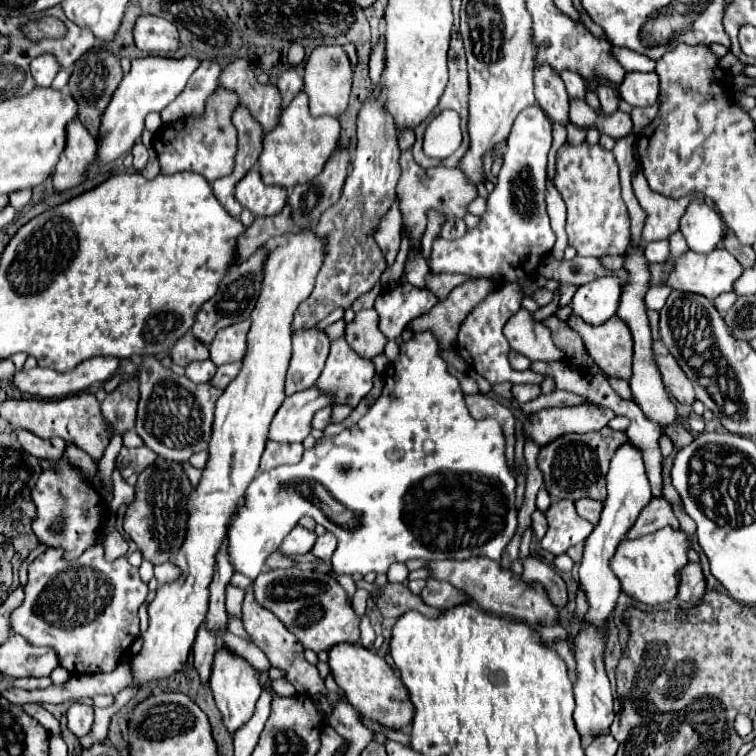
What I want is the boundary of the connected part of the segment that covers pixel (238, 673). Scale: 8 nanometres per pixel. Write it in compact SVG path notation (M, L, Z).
M223 646L223 648L217 650L213 670L211 670L211 678L209 678L209 686L211 686L213 698L217 702L217 708L223 714L225 728L231 734L251 718L251 714L255 710L255 702L257 702L257 698L263 690L261 684L259 684L257 670L251 666L251 662L247 662L243 656L235 654L229 646Z

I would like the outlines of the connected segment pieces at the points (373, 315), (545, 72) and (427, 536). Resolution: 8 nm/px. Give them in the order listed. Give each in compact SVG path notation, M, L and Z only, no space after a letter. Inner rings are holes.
M375 308L357 312L355 318L347 324L345 336L351 348L367 358L381 354L383 346L387 344L387 338L379 330L379 314Z
M541 64L535 70L535 98L537 104L547 112L549 120L567 124L569 96L561 76L549 64Z
M429 330L415 332L409 342L399 344L399 356L385 372L381 396L353 428L343 430L337 436L323 436L311 450L305 450L299 464L277 466L255 476L245 492L245 506L237 512L229 530L229 556L235 570L255 580L263 570L267 556L279 550L283 538L301 516L311 516L317 524L323 524L337 536L337 550L331 558L335 574L385 574L393 562L407 562L413 558L467 560L485 556L499 562L517 532L515 486L517 478L505 458L501 424L493 418L471 418L459 380L447 372L447 362L441 358L437 338ZM317 484L325 486L333 498L359 514L355 530L343 530L329 522L313 498ZM475 500L485 502L485 514L471 514L473 510L469 506Z

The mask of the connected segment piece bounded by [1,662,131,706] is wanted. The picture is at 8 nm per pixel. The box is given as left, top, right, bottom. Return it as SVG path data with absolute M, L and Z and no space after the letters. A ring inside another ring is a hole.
M127 662L117 664L115 670L107 674L83 674L83 676L71 676L65 684L49 686L45 690L19 690L19 688L7 688L1 692L9 702L13 704L25 704L25 702L51 702L59 704L65 700L81 700L81 698L93 698L97 694L119 694L125 686L131 682L131 672L127 668Z

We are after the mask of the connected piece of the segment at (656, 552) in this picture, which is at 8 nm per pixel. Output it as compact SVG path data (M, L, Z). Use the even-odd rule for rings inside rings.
M661 528L653 534L625 540L619 544L617 552L611 558L611 570L621 582L621 592L631 596L633 600L647 604L647 606L659 606L665 602L671 602L677 596L679 578L683 566L687 560L687 550L691 548L689 536L681 528Z

